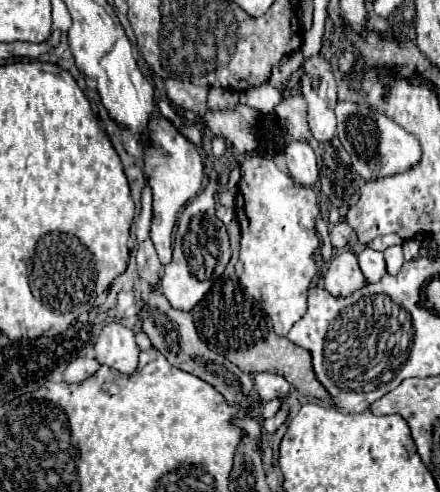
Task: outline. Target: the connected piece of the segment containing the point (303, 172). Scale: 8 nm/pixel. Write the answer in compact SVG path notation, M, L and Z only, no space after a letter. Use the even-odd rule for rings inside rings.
M288 141L286 145L286 165L292 179L304 187L312 187L318 181L316 155L304 141Z

